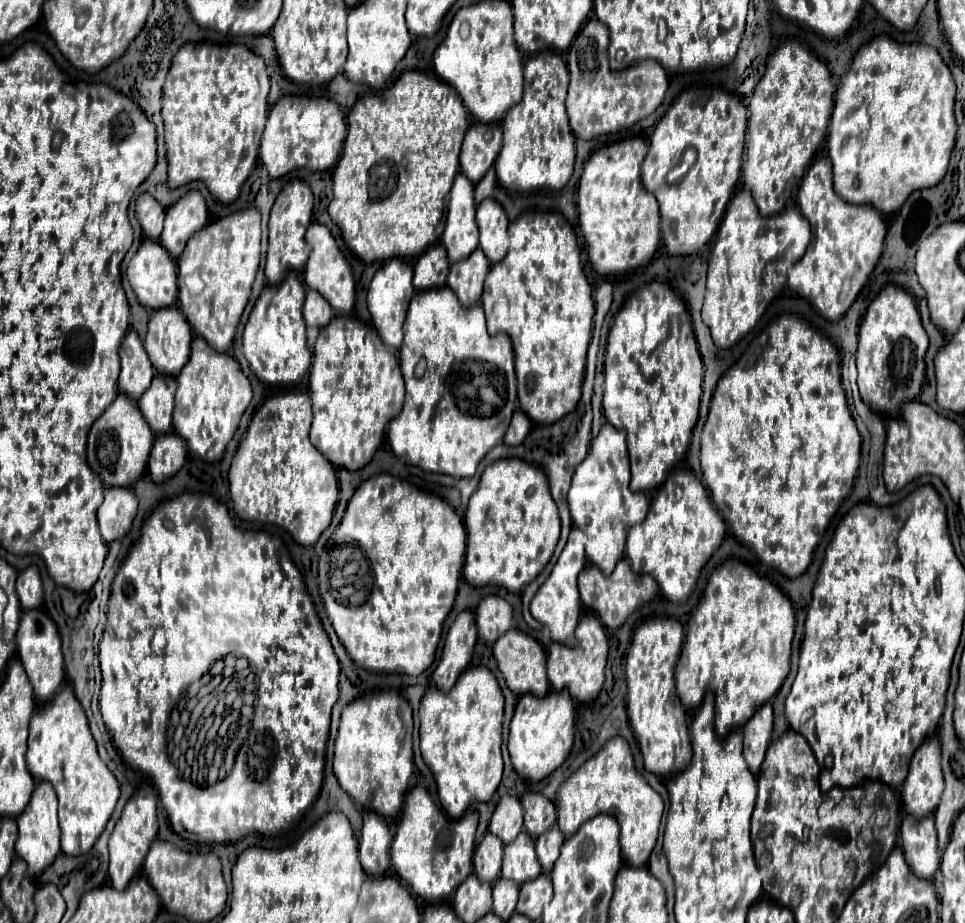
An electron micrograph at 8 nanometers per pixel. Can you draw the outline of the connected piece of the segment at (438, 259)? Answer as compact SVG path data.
M435 244L431 246L431 250L425 250L425 254L413 264L413 270L413 282L417 290L443 288L447 284L449 274L449 258L447 250L443 250L443 244Z

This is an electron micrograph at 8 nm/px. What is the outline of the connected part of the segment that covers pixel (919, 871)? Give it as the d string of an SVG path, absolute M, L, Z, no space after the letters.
M905 816L901 822L901 846L915 876L933 880L933 874L937 872L941 862L933 816L919 820Z

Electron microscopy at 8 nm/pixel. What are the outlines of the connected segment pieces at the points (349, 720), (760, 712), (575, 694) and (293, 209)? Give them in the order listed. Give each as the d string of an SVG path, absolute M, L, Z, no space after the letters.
M399 692L363 696L347 704L341 712L335 740L333 770L341 788L365 810L393 820L401 812L409 780L413 776L413 712Z
M769 702L759 706L751 720L743 724L743 758L751 772L759 772L773 732L773 708Z
M587 610L581 614L579 624L575 628L575 646L563 646L563 644L555 644L551 642L547 646L547 676L549 682L553 686L553 690L569 690L571 698L579 700L579 702L591 702L605 680L605 664L607 664L607 634L603 624L599 622L599 618L595 618L595 614L587 614Z
M299 178L289 180L281 188L269 218L269 248L267 248L267 264L265 264L265 276L269 284L279 284L283 280L283 274L287 274L287 270L303 270L305 260L309 256L309 246L303 242L303 234L311 224L311 216L313 216L311 188Z

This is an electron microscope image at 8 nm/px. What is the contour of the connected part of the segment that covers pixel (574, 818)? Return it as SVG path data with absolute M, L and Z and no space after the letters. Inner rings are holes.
M621 736L611 738L593 758L589 758L579 770L575 770L559 786L557 792L557 826L565 834L565 838L575 834L585 820L601 812L613 814L619 820L621 852L627 864L645 866L657 842L663 816L663 798L635 770L629 744Z

